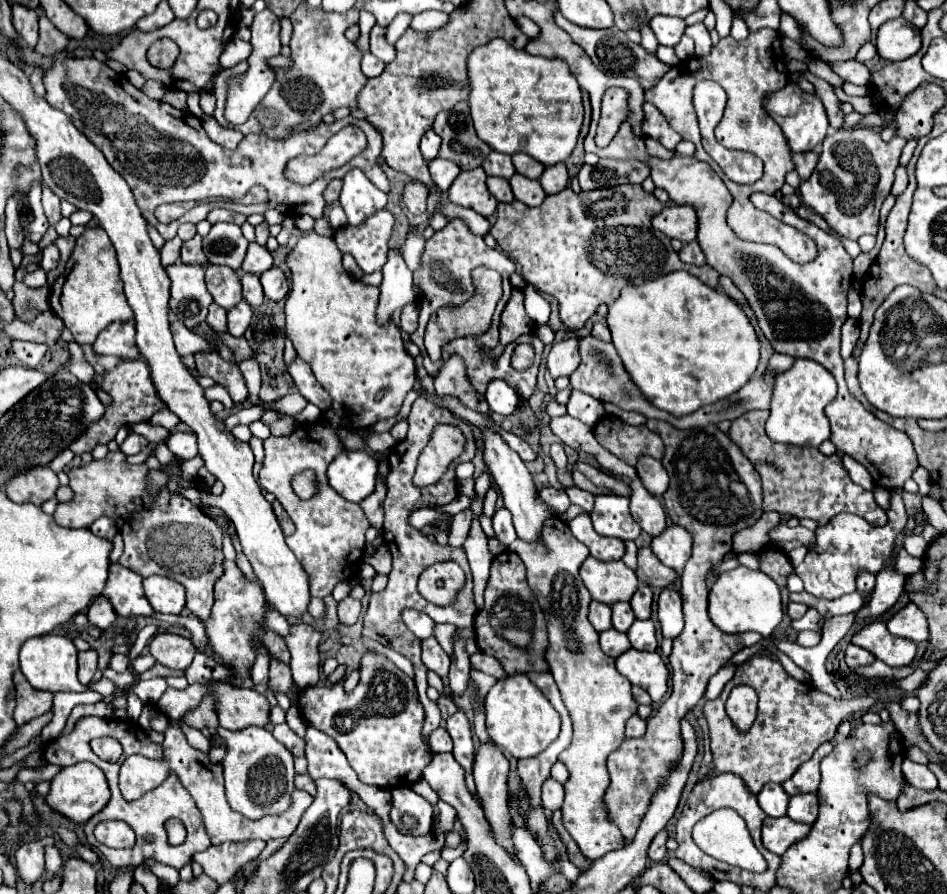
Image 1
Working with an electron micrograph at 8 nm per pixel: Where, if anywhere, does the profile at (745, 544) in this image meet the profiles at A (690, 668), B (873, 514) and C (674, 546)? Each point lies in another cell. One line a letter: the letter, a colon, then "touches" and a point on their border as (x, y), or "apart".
A: touches (742, 529)
B: touches (773, 510)
C: apart

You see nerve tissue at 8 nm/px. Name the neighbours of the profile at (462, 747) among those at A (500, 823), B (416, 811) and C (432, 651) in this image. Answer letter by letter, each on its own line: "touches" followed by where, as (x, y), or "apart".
A: touches (475, 782)
B: apart
C: apart

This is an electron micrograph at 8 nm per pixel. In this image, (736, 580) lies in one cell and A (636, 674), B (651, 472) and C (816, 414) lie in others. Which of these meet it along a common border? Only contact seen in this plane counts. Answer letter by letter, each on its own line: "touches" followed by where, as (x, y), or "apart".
A: apart
B: apart
C: apart

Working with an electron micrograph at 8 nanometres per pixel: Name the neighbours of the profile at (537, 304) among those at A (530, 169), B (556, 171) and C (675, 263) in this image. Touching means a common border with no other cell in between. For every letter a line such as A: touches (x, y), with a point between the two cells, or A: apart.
A: apart
B: apart
C: touches (531, 285)

